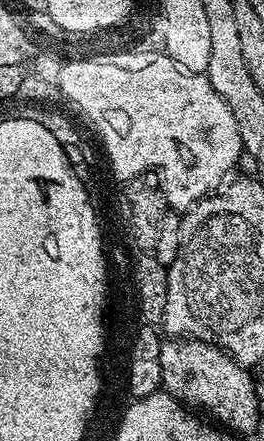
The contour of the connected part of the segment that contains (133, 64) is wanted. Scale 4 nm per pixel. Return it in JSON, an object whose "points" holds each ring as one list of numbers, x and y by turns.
{"points":[[162,50,156,55,114,51,111,61,98,61,95,58,92,63,71,64,63,71,62,86,63,91,83,105,94,120,110,148,111,160,114,160,114,169,118,175,127,176,144,167,158,167,166,182,163,192,168,208,176,213,186,213,207,195,220,190,232,174,230,171,238,165,239,158,244,158,237,121,233,121,229,105,225,105,217,89,213,89,206,74,187,72]]}

